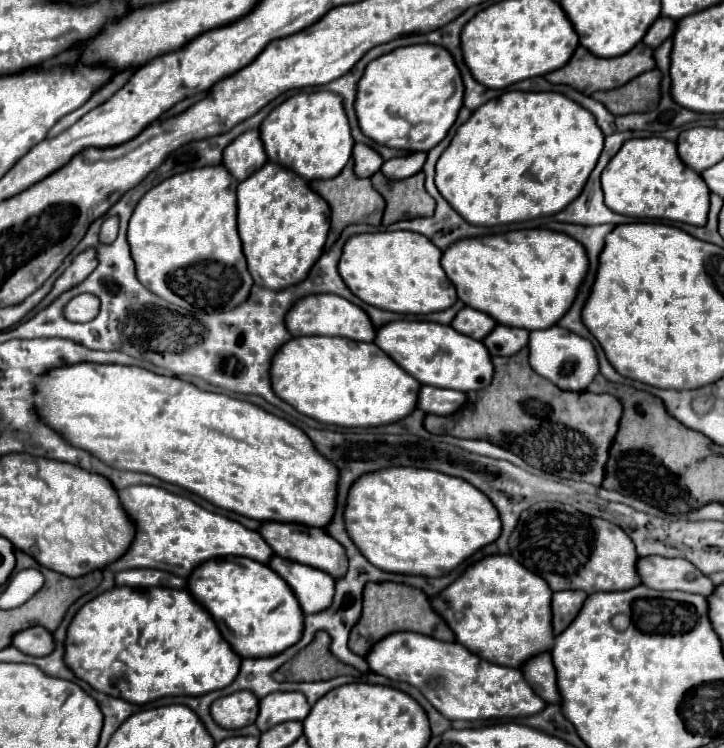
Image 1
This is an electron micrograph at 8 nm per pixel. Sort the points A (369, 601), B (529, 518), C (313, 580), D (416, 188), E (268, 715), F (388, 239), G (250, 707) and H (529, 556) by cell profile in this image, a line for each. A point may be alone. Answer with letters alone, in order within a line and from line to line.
A
B H
C
D
E
F
G

